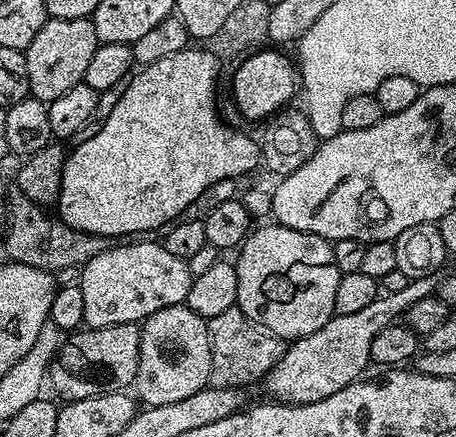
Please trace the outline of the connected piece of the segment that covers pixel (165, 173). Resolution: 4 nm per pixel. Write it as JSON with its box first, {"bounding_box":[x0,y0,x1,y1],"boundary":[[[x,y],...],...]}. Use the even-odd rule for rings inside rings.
{"bounding_box":[57,45,261,235],"boundary":[[[188,45],[181,53],[173,53],[170,57],[163,58],[162,61],[153,61],[140,66],[128,78],[128,88],[121,93],[120,101],[113,107],[109,116],[95,127],[97,128],[95,132],[92,130],[88,134],[85,141],[81,141],[81,145],[70,148],[63,163],[63,175],[60,177],[57,200],[58,218],[68,223],[74,231],[84,231],[86,235],[117,235],[141,230],[163,229],[176,222],[182,216],[183,211],[193,204],[194,199],[201,196],[201,193],[205,193],[210,186],[217,182],[238,180],[238,175],[247,175],[255,166],[258,168],[261,163],[260,144],[256,140],[254,143],[245,132],[234,131],[229,124],[223,123],[218,109],[215,108],[215,78],[218,77],[219,71],[221,72],[221,67],[215,56],[199,45]]]}

